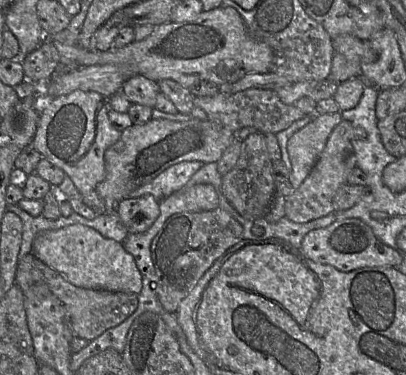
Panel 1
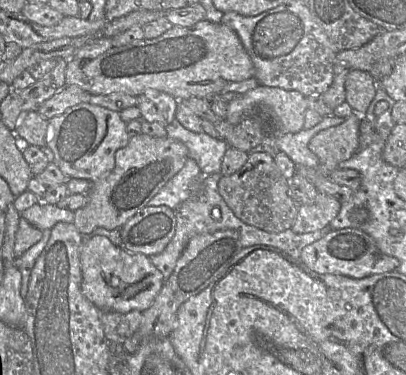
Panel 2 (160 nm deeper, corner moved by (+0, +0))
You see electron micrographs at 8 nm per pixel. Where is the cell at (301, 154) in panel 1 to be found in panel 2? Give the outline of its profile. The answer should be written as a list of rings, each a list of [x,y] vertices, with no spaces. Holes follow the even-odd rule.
[[[353,113],[340,125],[318,132],[309,142],[309,149],[318,158],[318,169],[326,176],[351,158],[359,149],[361,114]]]

